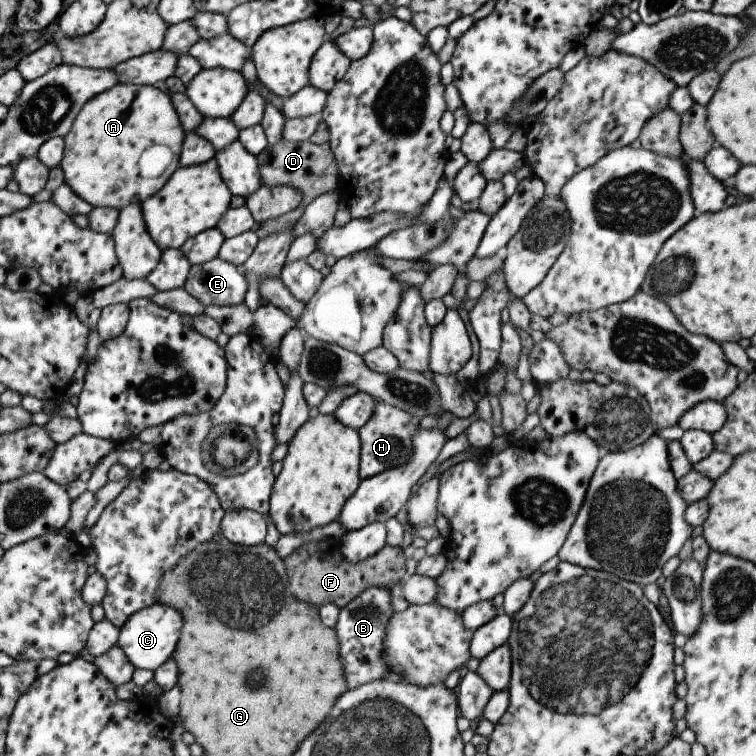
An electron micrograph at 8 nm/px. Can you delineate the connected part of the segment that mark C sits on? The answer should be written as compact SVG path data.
M155 602L151 606L134 612L126 620L126 623L118 629L116 645L134 668L154 671L160 664L163 664L164 660L172 656L177 638L179 638L181 622L183 622L182 614L179 614L176 608Z

